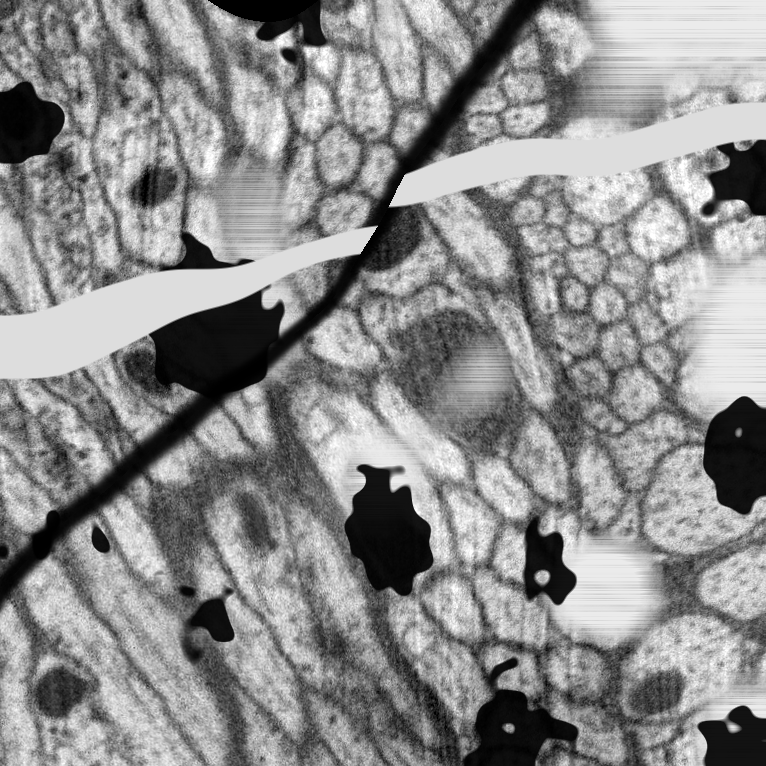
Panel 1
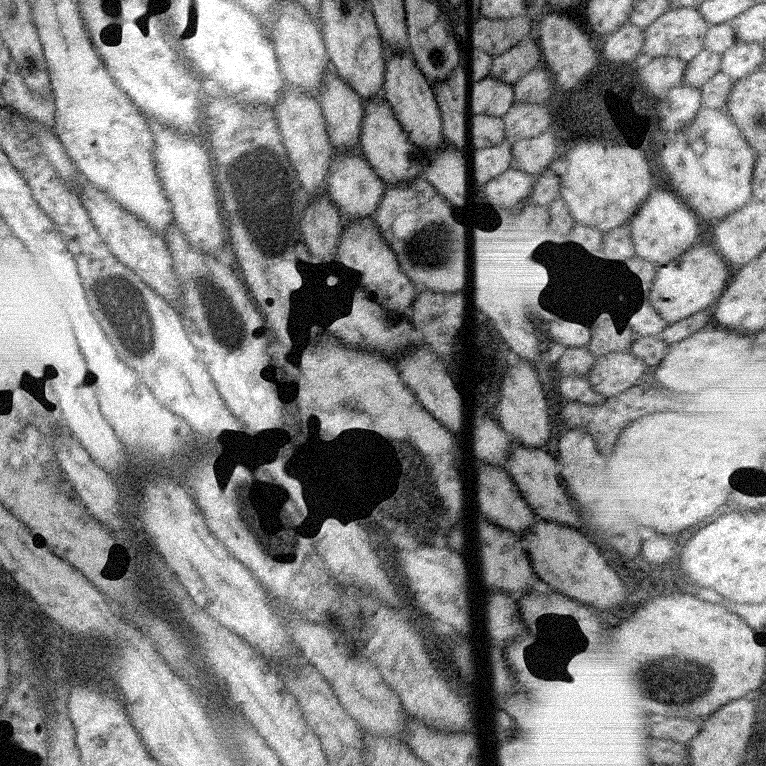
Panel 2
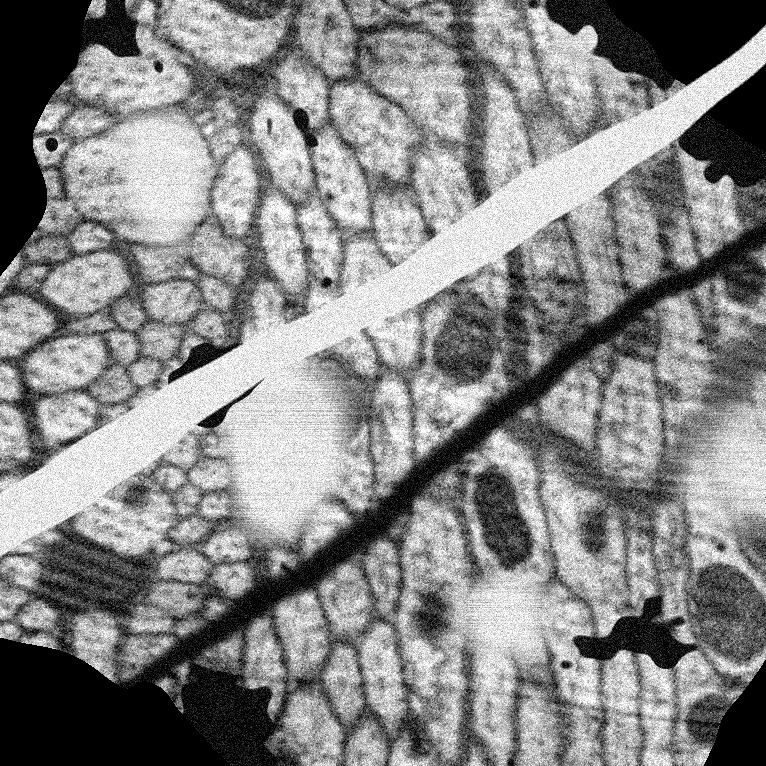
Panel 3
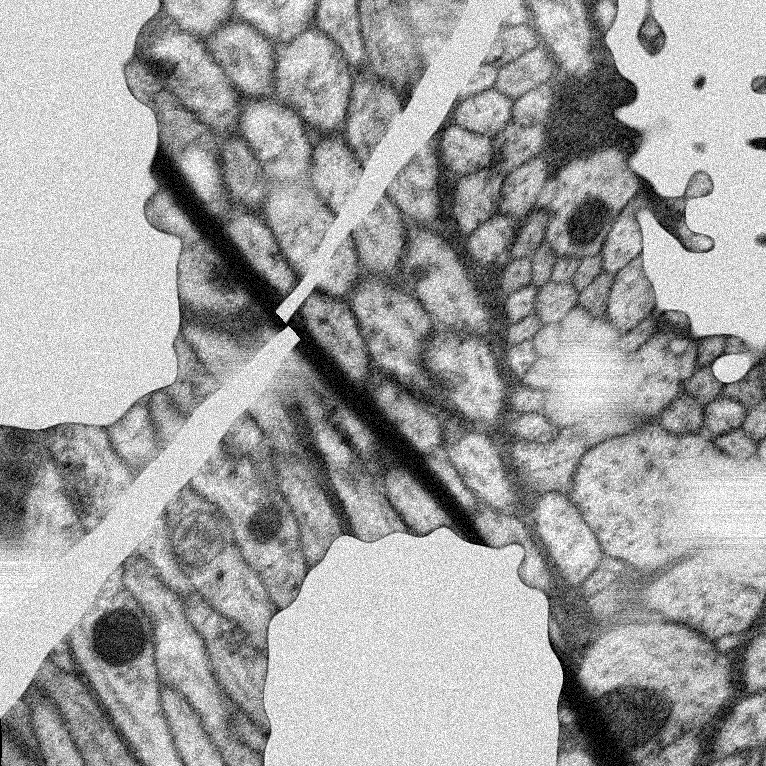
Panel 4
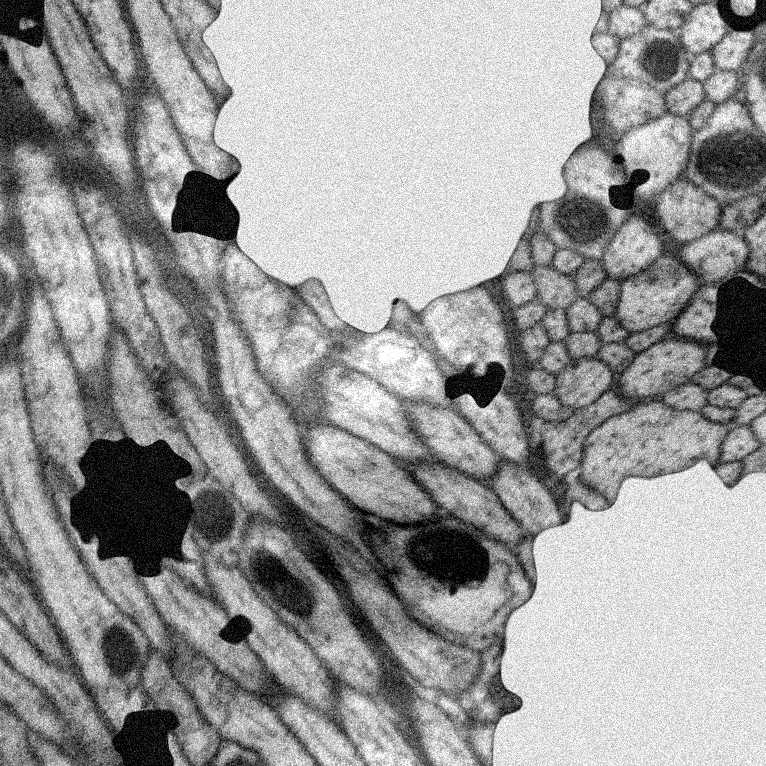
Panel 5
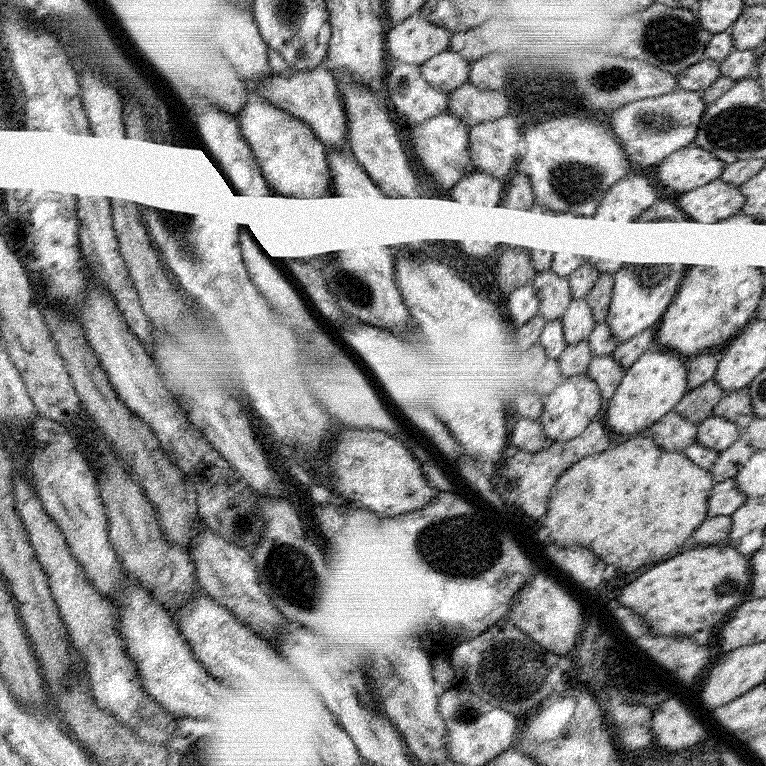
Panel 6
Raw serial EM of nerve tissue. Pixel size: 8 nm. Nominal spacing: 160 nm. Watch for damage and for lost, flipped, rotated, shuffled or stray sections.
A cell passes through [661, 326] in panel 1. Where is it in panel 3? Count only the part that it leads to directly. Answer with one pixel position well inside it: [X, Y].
[122, 344]

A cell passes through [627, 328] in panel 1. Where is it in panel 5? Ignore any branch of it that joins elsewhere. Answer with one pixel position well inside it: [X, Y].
[585, 345]

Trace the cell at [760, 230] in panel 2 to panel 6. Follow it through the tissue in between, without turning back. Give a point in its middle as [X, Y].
[719, 201]

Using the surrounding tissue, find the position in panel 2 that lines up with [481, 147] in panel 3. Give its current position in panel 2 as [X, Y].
[404, 622]

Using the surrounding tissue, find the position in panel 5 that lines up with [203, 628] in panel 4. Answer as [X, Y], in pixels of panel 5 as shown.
[190, 631]

